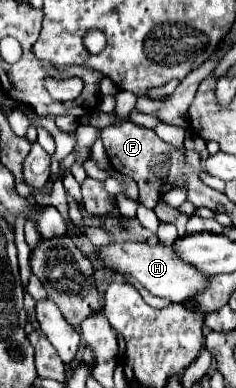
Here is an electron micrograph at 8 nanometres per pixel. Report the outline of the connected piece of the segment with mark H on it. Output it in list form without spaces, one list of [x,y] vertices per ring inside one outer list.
[[[111,242],[107,248],[99,252],[99,258],[109,266],[119,270],[121,274],[135,276],[151,294],[169,298],[173,302],[185,302],[195,298],[199,292],[203,292],[209,286],[209,276],[199,272],[195,266],[187,264],[185,260],[179,260],[175,256],[175,250],[171,246],[149,246],[141,242]]]

